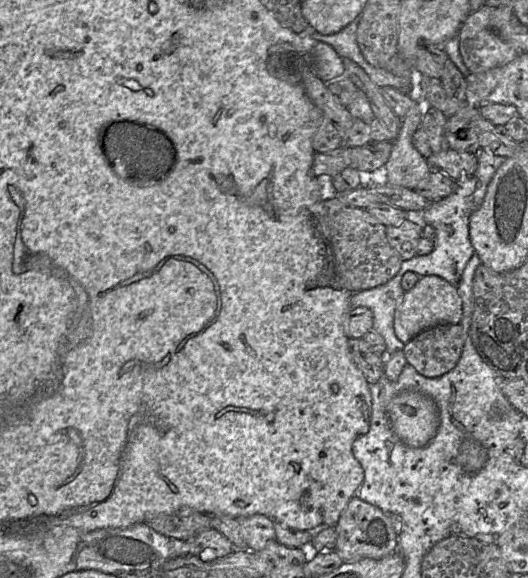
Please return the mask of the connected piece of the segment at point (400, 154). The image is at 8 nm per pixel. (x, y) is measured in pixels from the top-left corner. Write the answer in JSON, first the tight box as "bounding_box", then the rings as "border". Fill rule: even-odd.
{"bounding_box":[384,105,431,189],"border":[[[419,105],[409,110],[402,119],[398,136],[392,144],[392,151],[384,164],[387,169],[388,184],[415,189],[424,179],[431,168],[424,158],[413,146],[412,137],[420,127],[422,114]]]}

